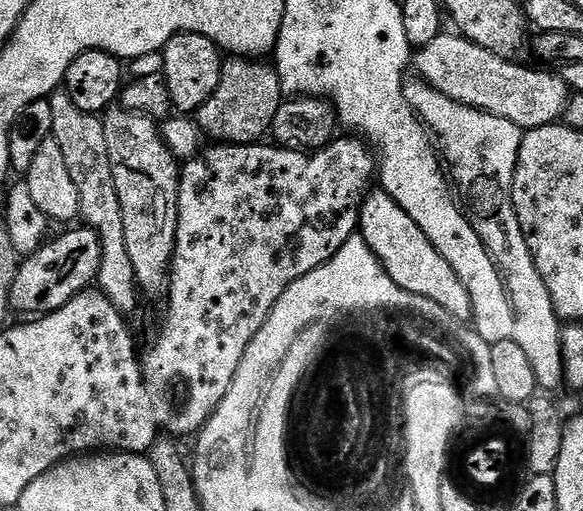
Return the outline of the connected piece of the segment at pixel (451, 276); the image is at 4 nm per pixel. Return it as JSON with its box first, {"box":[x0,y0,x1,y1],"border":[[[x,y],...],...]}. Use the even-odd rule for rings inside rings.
{"box":[358,189,474,320],"border":[[[374,189],[362,200],[362,211],[358,215],[358,231],[368,241],[368,249],[376,253],[380,265],[404,289],[413,295],[436,301],[436,305],[448,309],[456,317],[469,320],[474,314],[472,297],[468,297],[468,289],[464,289],[464,281],[456,277],[456,269],[448,265],[440,253],[436,253],[436,245],[424,237],[424,229],[396,205],[396,201],[383,189]]]}

